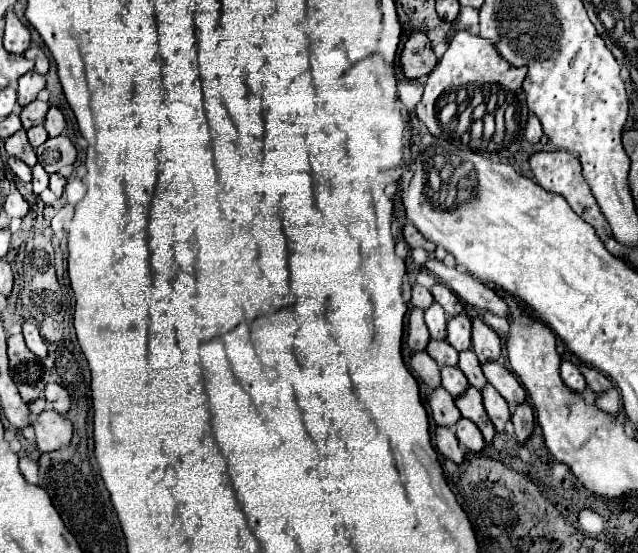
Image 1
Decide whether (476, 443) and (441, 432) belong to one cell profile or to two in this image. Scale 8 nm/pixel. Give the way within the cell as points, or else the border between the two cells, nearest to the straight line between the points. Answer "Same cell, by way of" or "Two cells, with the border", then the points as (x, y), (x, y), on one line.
Two cells, with the border (453, 428), (455, 430), (455, 434), (458, 438), (458, 441), (461, 443), (461, 448), (463, 448), (463, 450), (465, 450), (467, 453)

